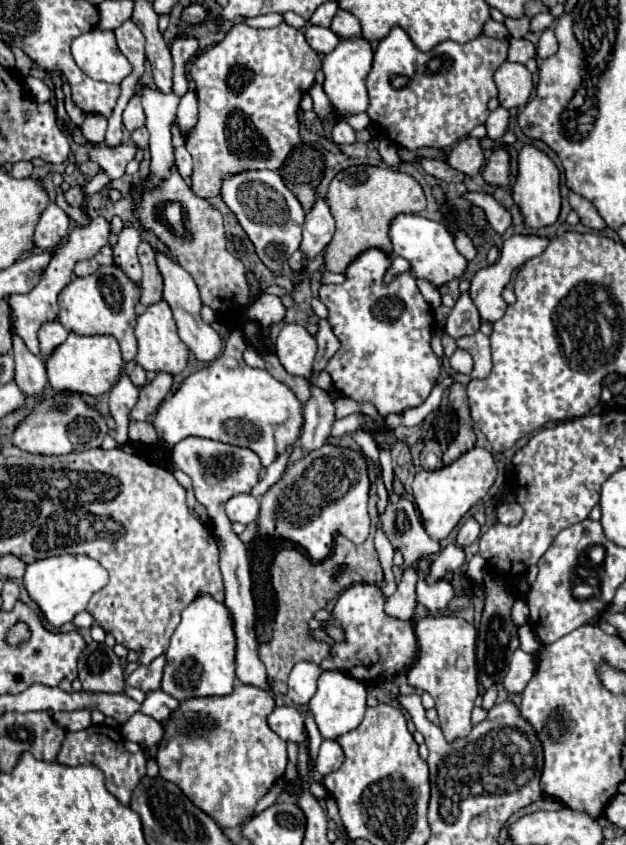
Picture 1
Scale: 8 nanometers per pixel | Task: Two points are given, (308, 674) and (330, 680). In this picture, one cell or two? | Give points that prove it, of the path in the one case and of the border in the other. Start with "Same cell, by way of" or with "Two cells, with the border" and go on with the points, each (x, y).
Two cells, with the border (307, 707), (309, 701), (311, 701), (313, 695), (315, 695), (316, 693), (317, 683), (322, 672)

